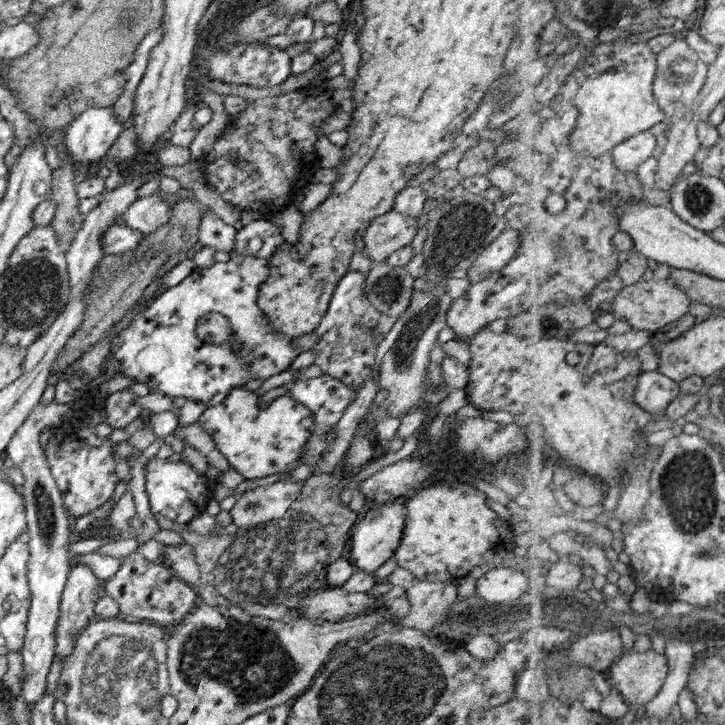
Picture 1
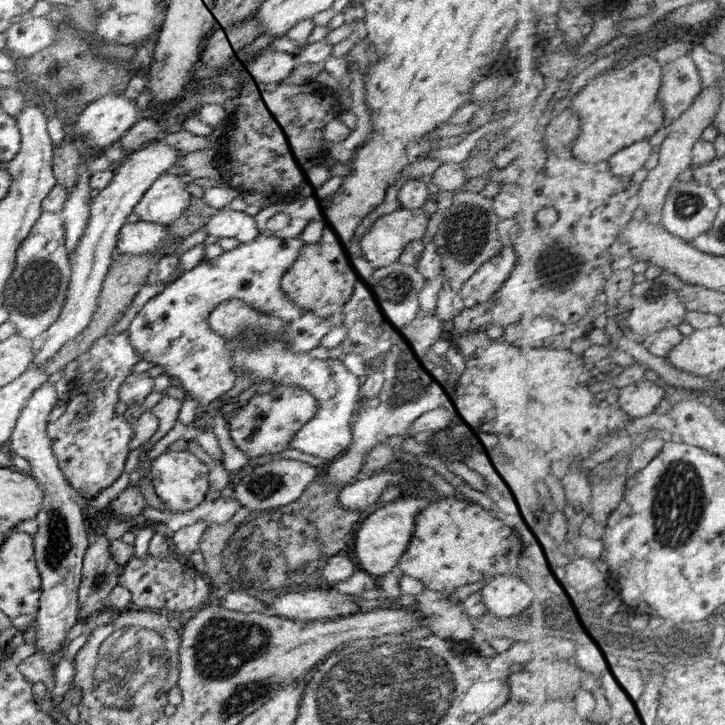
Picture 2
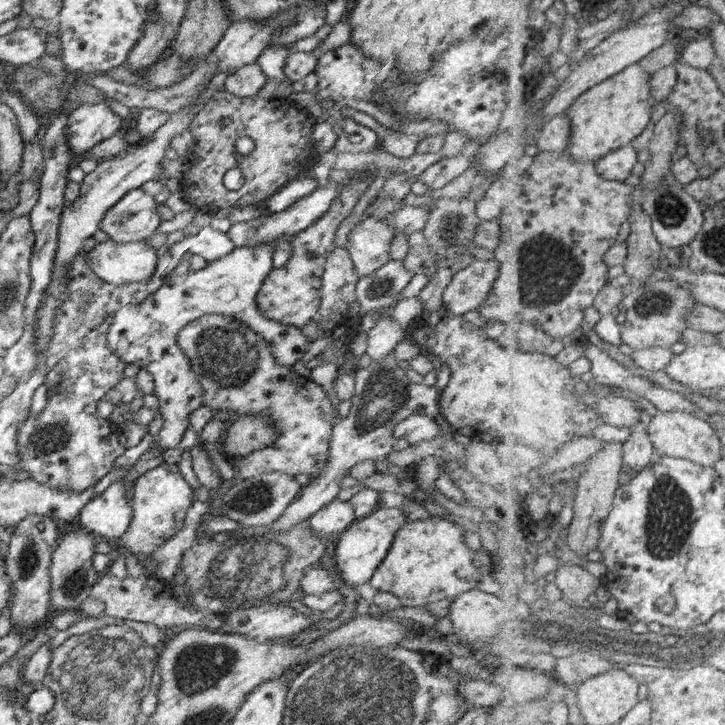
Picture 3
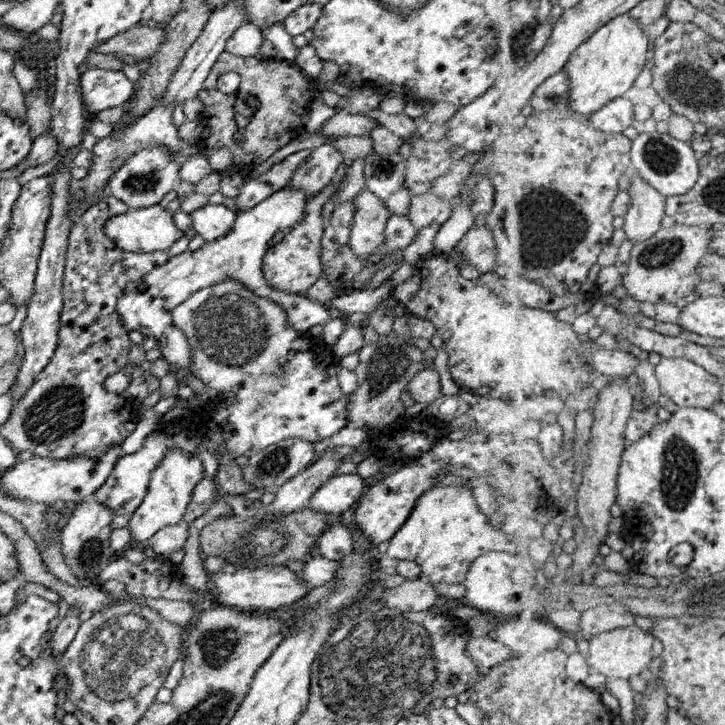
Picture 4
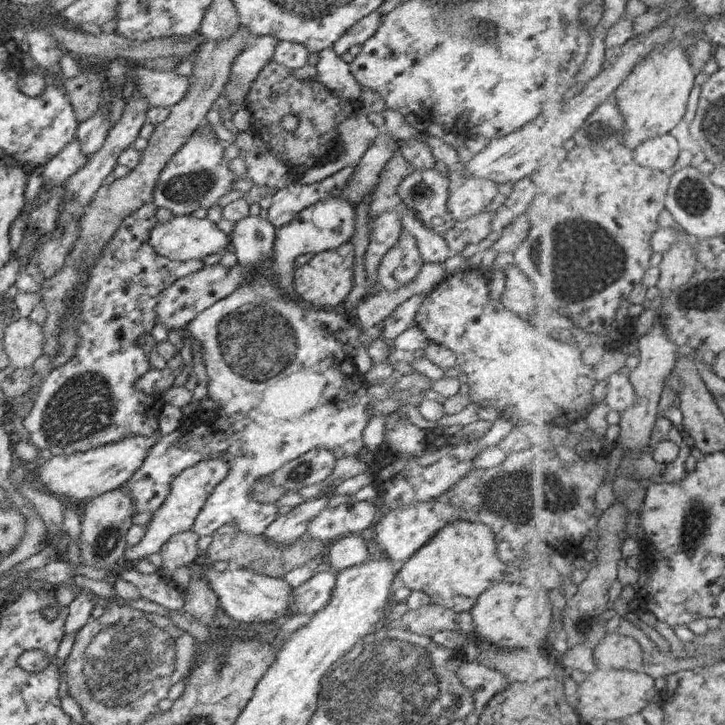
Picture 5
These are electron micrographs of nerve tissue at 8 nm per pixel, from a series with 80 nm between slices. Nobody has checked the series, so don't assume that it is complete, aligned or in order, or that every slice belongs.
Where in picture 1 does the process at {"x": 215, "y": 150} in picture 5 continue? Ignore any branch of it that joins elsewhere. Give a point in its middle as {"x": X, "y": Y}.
{"x": 149, "y": 213}

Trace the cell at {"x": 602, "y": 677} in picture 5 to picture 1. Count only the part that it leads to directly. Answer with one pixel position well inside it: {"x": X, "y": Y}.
{"x": 638, "y": 678}

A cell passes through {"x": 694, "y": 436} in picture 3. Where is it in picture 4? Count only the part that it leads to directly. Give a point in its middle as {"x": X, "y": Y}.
{"x": 689, "y": 386}

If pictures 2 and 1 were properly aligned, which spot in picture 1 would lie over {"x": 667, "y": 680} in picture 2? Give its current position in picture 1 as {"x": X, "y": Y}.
{"x": 692, "y": 665}

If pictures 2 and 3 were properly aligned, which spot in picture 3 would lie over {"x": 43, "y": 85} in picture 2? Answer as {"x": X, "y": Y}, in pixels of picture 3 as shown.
{"x": 16, "y": 97}

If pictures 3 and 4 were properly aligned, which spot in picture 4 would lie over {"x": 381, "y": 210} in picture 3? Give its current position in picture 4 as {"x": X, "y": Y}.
{"x": 379, "y": 174}

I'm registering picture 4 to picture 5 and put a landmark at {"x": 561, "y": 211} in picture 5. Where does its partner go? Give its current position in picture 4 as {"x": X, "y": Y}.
{"x": 524, "y": 178}

